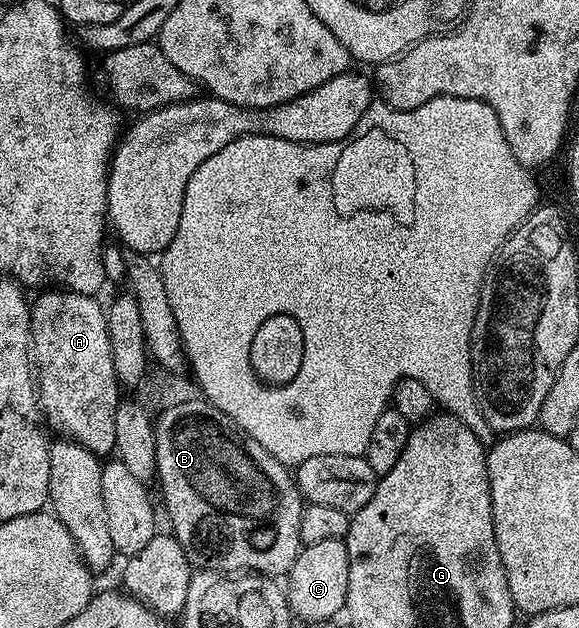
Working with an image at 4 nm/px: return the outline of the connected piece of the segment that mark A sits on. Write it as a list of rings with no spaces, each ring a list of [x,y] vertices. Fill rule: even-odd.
[[[48,289],[41,292],[41,295],[36,301],[33,300],[31,304],[29,315],[31,317],[31,341],[34,370],[37,376],[37,394],[40,397],[41,410],[47,423],[47,426],[56,431],[55,434],[63,438],[72,439],[86,449],[97,455],[97,457],[109,456],[116,445],[116,438],[114,432],[114,417],[117,413],[117,405],[120,402],[120,387],[116,381],[116,374],[114,373],[113,357],[110,352],[109,331],[106,329],[106,311],[105,308],[97,302],[98,299],[91,295],[75,294],[73,291],[66,291],[63,289]]]

